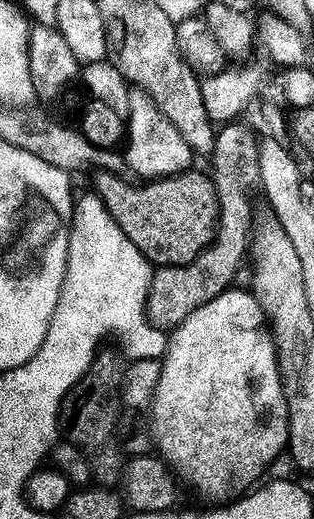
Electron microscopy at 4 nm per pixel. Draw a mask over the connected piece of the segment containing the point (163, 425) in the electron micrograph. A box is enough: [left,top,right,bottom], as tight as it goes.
[148,287,288,503]

